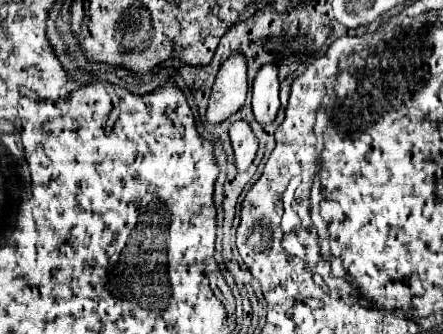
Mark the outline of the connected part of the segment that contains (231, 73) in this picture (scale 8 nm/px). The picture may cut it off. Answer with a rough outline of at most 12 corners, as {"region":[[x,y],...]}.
{"region":[[233,52],[221,62],[207,122],[223,122],[247,96],[247,60]]}

